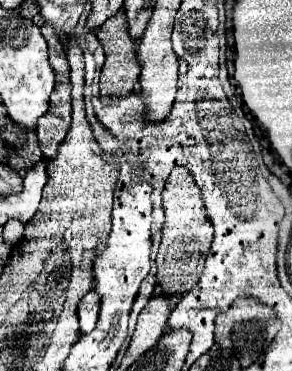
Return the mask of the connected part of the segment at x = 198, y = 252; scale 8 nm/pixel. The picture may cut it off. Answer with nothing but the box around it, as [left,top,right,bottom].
[157,167,213,279]

